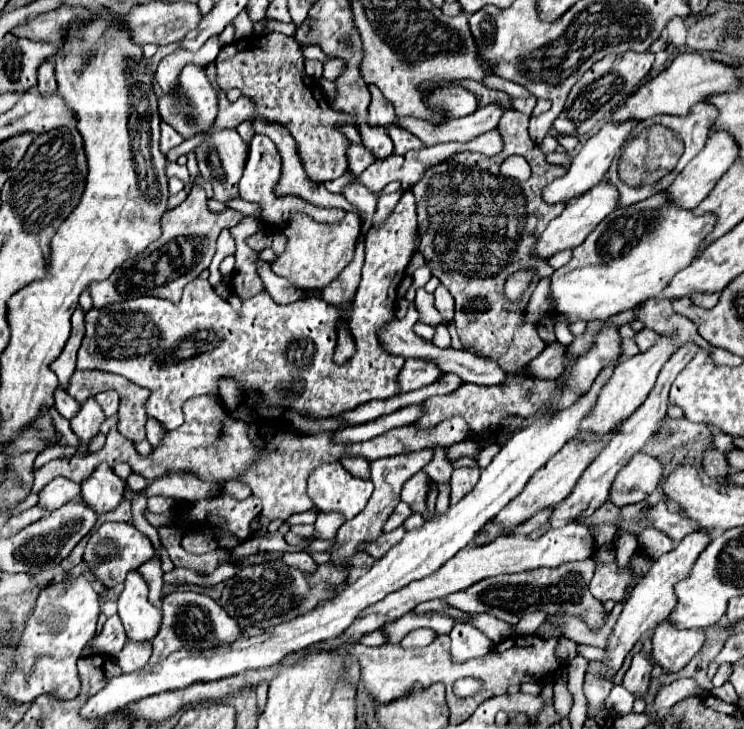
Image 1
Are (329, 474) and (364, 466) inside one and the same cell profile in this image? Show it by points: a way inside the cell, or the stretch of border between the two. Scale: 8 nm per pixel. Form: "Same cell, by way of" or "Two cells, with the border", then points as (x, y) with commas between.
Two cells, with the border (339, 461), (352, 475), (354, 475), (354, 477), (360, 479), (371, 478)

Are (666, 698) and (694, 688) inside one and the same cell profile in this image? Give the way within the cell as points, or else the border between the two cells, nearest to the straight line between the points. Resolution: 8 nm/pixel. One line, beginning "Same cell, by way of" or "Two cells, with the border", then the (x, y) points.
Same cell, by way of (680, 689)

